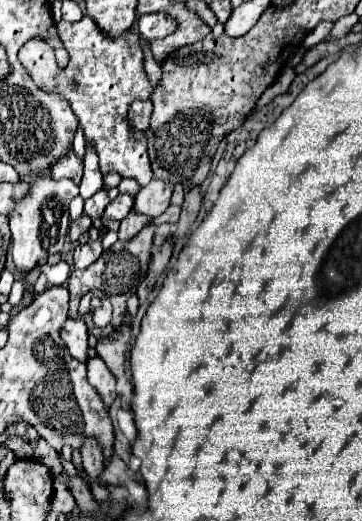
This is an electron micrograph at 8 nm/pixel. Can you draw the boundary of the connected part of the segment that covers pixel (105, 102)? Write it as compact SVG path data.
M84 16L80 22L60 20L56 28L70 54L70 64L66 68L56 64L54 48L42 38L32 38L26 42L18 52L18 60L22 66L26 66L36 86L42 86L44 90L50 90L52 94L58 94L70 102L84 130L86 144L92 144L100 158L100 172L118 172L122 178L136 178L144 188L152 180L146 136L144 132L130 132L132 126L128 120L130 102L138 98L150 100L152 96L152 86L144 72L140 36L126 30L114 40L106 38L90 16Z

